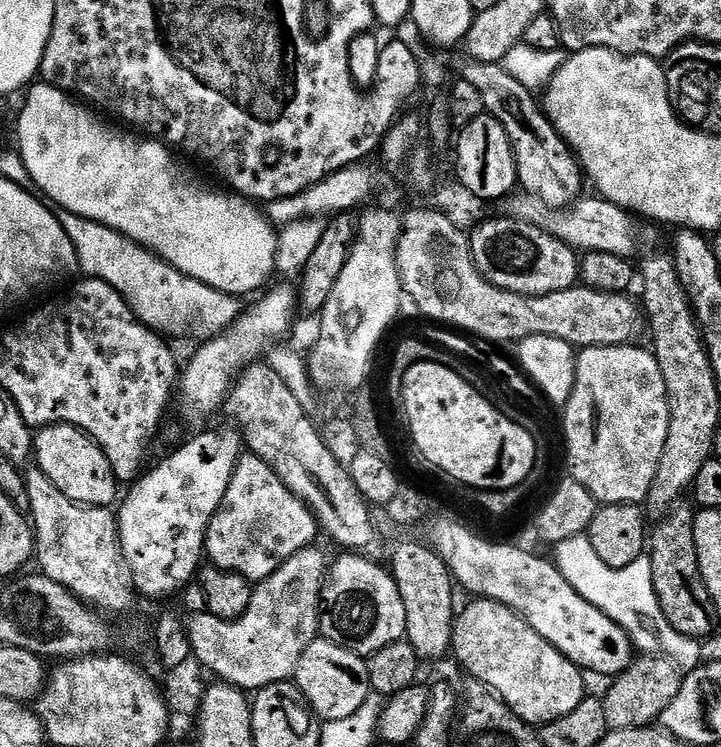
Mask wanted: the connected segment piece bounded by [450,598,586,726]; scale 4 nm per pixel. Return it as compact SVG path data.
M496 600L471 601L464 609L459 609L452 626L451 655L456 655L456 660L469 673L471 679L480 681L485 688L499 696L518 718L533 726L543 726L562 718L562 714L570 714L578 702L582 702L586 695L584 689L585 673L575 664L562 655L542 634L538 634L514 610Z

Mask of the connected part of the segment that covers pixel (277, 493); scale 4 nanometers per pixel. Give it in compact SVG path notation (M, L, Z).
M244 454L236 463L230 486L226 486L226 494L208 524L204 550L215 567L259 582L270 578L298 550L309 547L316 532L318 521L312 509L284 485L262 458Z

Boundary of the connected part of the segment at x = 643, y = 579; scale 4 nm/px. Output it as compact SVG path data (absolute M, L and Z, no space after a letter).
M579 535L566 538L561 544L555 545L554 563L562 578L586 598L602 614L606 614L617 624L631 640L633 649L644 654L659 654L672 660L678 656L676 663L681 670L691 670L701 667L700 660L701 641L691 640L686 634L678 634L670 622L666 622L666 614L662 614L662 606L658 602L658 594L654 590L654 578L652 577L652 557L645 554L630 566L625 568L611 568L598 558L594 546L590 546L587 535Z

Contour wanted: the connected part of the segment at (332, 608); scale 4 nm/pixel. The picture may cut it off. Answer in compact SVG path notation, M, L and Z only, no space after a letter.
M340 556L337 560L331 561L330 567L326 573L324 581L324 591L320 593L320 630L319 635L323 639L334 642L346 650L350 650L355 656L369 657L382 650L382 646L390 646L394 642L405 639L406 636L406 606L402 606L402 594L398 594L396 580L392 577L391 571L387 567L379 568L372 560L367 560L364 556Z

